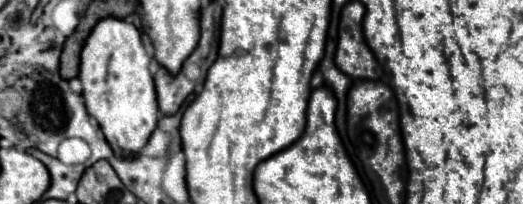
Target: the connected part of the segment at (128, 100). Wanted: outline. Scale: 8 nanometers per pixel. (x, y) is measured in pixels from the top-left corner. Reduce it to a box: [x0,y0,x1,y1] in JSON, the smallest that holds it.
[78,17,158,157]

